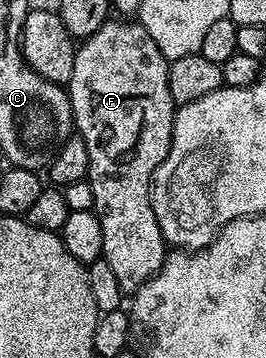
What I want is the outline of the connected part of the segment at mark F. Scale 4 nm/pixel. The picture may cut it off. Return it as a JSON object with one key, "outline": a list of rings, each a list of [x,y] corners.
{"outline":[[[109,19],[76,48],[73,75],[65,86],[78,136],[83,137],[85,147],[89,147],[89,171],[85,179],[93,187],[93,212],[101,223],[101,259],[109,263],[113,275],[117,275],[117,283],[121,283],[127,295],[134,295],[147,280],[154,277],[163,260],[169,256],[169,246],[163,240],[161,227],[157,227],[157,215],[153,215],[151,206],[151,180],[157,167],[161,167],[169,155],[177,108],[169,91],[168,64],[165,55],[157,51],[157,43],[149,39],[149,31],[145,31],[143,25],[131,19]]]}

